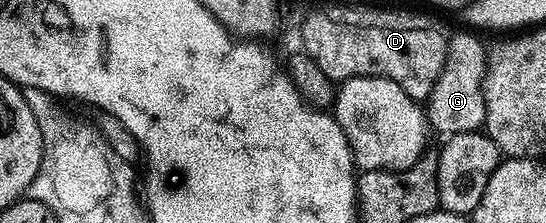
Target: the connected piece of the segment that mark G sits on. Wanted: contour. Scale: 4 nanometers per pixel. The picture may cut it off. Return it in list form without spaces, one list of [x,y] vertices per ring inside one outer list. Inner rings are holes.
[[[463,30],[465,32],[457,32],[454,36],[450,35],[447,40],[447,54],[445,55],[445,61],[443,62],[443,70],[439,74],[439,78],[435,82],[435,86],[431,90],[427,101],[427,123],[434,133],[442,132],[442,137],[448,138],[455,134],[463,134],[464,132],[475,132],[478,131],[485,123],[485,62],[487,59],[487,48],[486,45],[481,45],[481,40],[472,31]]]

